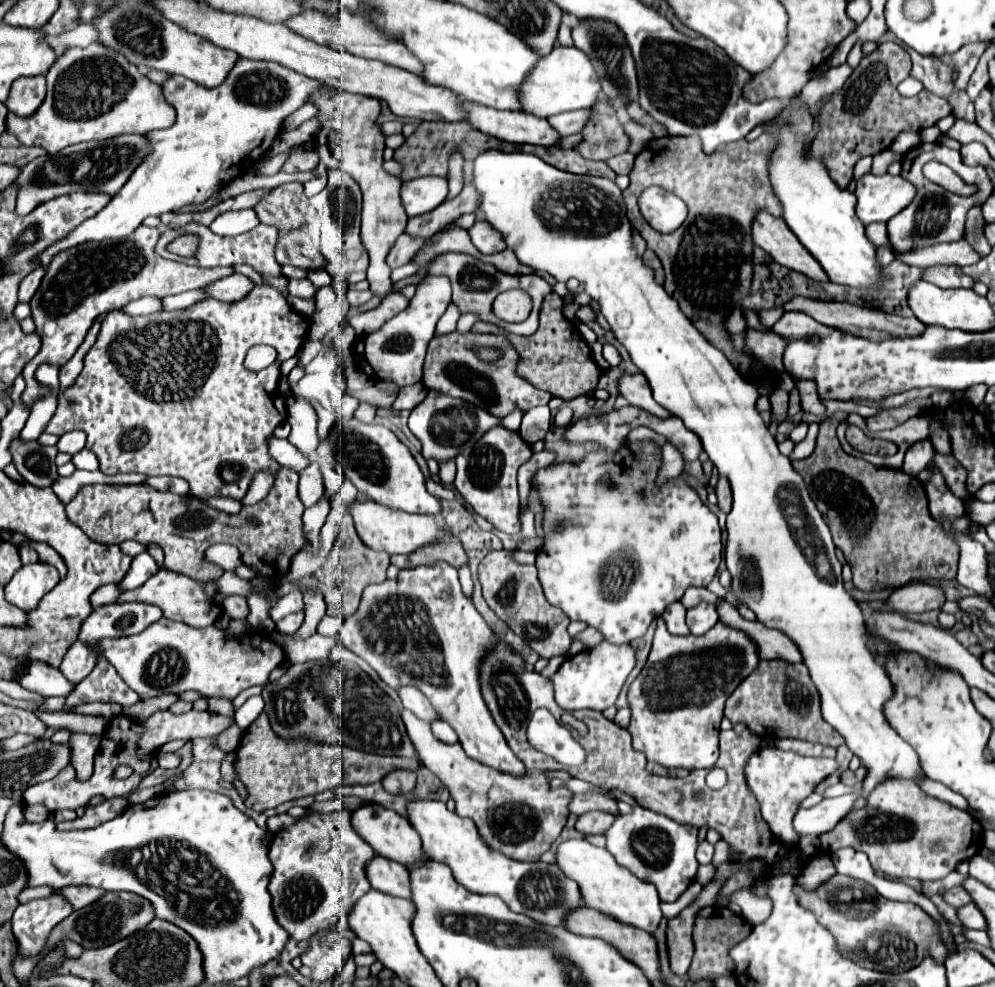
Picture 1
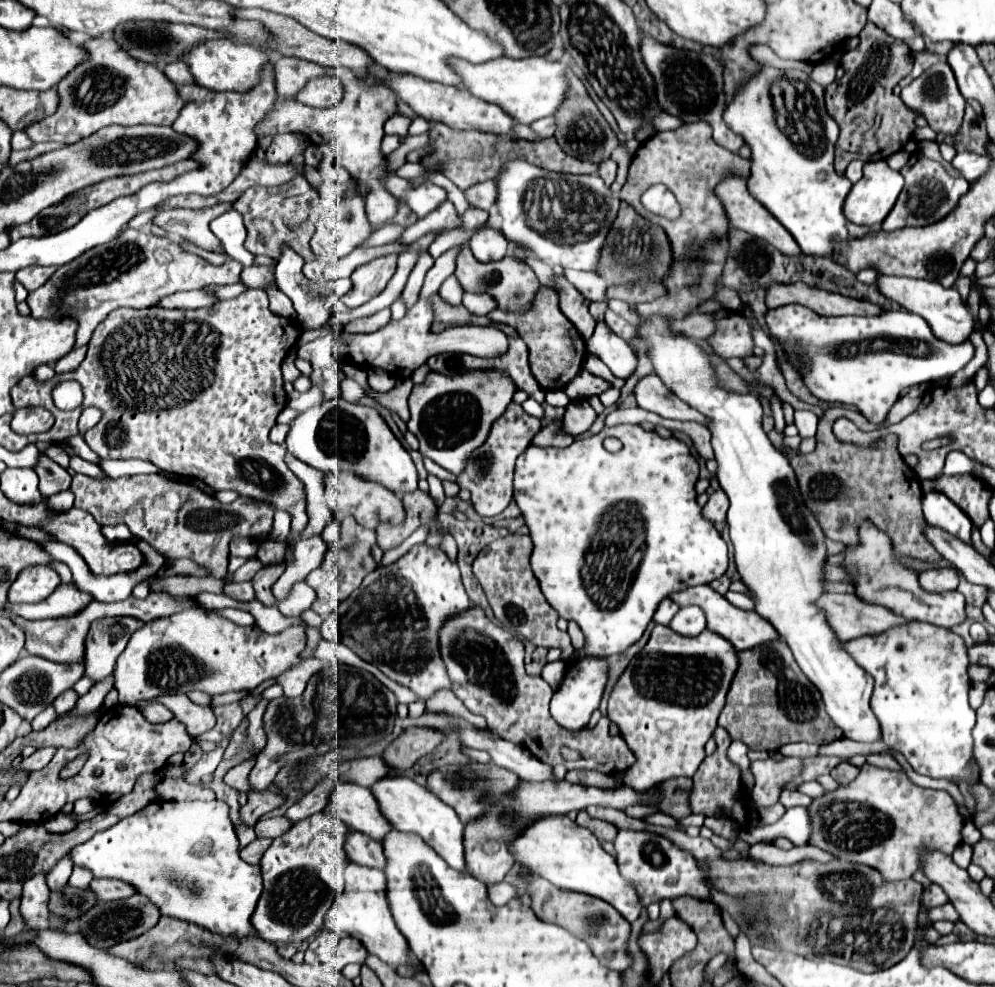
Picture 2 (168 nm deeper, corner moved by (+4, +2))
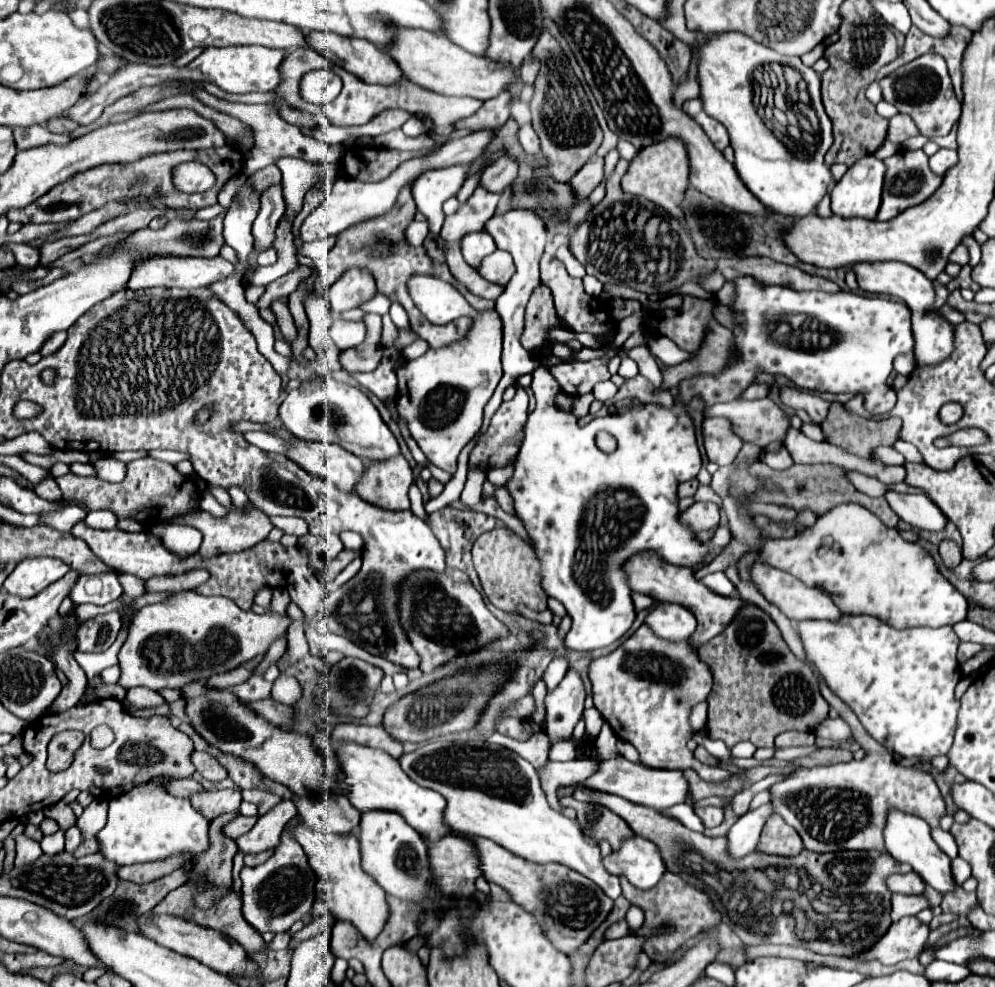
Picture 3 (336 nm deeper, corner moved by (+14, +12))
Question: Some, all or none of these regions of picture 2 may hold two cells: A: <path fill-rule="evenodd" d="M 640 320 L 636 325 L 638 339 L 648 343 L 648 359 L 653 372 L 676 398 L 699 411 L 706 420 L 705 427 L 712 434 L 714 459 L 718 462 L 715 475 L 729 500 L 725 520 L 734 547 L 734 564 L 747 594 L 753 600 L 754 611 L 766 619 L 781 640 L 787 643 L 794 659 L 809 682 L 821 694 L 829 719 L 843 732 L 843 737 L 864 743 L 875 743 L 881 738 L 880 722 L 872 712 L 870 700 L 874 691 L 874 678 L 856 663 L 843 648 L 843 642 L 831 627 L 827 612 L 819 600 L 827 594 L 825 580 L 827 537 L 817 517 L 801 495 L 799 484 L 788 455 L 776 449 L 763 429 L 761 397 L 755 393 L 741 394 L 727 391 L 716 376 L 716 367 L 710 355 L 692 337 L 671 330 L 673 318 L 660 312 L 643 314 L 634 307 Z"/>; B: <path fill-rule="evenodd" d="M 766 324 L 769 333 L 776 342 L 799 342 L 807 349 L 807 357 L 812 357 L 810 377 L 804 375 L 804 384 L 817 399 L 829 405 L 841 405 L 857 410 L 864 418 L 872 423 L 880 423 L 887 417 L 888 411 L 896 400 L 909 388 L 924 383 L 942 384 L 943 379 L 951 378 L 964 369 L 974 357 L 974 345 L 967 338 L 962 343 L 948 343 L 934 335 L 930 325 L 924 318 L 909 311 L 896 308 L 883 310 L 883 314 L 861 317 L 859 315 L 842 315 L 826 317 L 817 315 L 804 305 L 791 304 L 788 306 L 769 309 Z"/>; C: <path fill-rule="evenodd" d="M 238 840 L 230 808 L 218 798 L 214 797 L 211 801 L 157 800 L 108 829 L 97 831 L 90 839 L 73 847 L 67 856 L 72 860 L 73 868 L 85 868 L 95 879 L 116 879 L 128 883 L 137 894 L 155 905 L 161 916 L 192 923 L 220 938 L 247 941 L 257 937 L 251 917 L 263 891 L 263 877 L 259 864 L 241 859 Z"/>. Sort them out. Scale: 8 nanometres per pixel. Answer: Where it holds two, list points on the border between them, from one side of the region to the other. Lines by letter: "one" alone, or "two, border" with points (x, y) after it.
A: one
B: one
C: one

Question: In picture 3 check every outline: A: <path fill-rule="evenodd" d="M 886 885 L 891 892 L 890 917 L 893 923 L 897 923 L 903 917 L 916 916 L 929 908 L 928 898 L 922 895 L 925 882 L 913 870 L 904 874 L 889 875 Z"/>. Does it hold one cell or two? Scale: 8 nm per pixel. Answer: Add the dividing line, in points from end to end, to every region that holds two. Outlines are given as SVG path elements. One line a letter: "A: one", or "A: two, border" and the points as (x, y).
A: two, border (891, 894), (897, 892), (908, 895), (921, 895)

